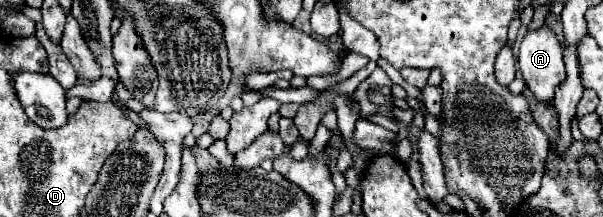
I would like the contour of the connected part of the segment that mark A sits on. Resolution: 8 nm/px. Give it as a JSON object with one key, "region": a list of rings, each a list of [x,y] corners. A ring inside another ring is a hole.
{"region":[[[545,24],[537,30],[527,30],[517,62],[527,88],[541,102],[549,102],[553,90],[565,80],[561,42]]]}

